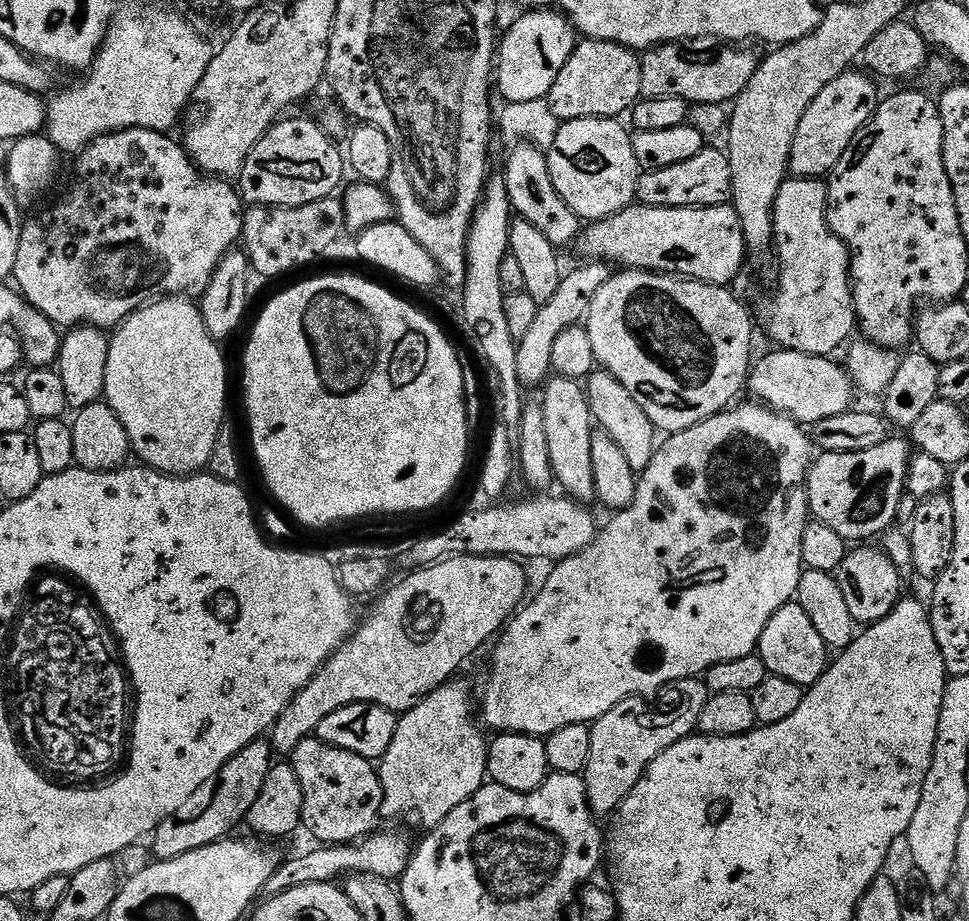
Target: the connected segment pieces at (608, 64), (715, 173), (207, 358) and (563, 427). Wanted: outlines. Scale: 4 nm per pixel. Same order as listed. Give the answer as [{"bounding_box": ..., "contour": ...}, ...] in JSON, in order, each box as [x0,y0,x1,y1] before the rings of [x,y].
[{"bounding_box":[547,39,642,122],"contour":[[[581,39],[570,54],[562,74],[548,91],[547,101],[550,110],[561,122],[581,120],[583,116],[620,118],[641,99],[642,70],[641,57],[633,49],[605,40]]]},{"bounding_box":[636,146,732,208],"contour":[[[705,146],[687,162],[678,162],[678,166],[644,172],[636,183],[636,200],[655,208],[709,208],[729,203],[731,199],[732,175],[728,153],[711,146]]]},{"bounding_box":[103,298,228,476],"contour":[[[161,298],[154,300],[138,309],[133,316],[128,317],[123,324],[115,329],[114,335],[108,345],[103,399],[122,422],[122,426],[128,435],[131,451],[135,455],[137,452],[144,459],[141,461],[147,467],[162,472],[166,476],[190,476],[203,473],[211,460],[211,454],[214,452],[215,440],[218,438],[221,428],[225,427],[226,424],[224,407],[228,404],[228,364],[224,361],[223,354],[220,353],[221,345],[216,337],[209,334],[204,316],[201,314],[199,307],[188,298]]]},{"bounding_box":[542,375,594,502],"contour":[[[553,375],[543,385],[542,403],[545,412],[546,439],[555,483],[565,488],[571,499],[577,502],[591,501],[594,490],[594,470],[590,462],[590,442],[594,435],[592,411],[588,405],[588,393],[581,381],[568,380],[565,376]]]}]

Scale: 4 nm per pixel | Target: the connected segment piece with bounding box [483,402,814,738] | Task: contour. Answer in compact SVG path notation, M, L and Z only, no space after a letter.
M759 403L740 404L729 407L727 410L719 412L718 415L712 416L709 420L698 422L694 426L690 426L690 430L682 430L681 432L671 433L667 437L668 440L657 447L656 453L652 455L650 466L646 466L643 472L639 473L636 481L636 493L630 502L628 508L621 508L615 513L616 516L608 525L603 525L602 530L597 531L596 537L592 540L590 546L586 546L578 554L574 554L570 558L559 561L555 565L556 568L544 580L544 585L540 588L540 593L536 597L533 595L517 611L516 615L508 621L506 627L499 633L498 639L495 641L496 649L492 652L492 669L488 672L488 681L484 684L484 720L483 723L493 728L493 733L503 734L506 732L517 732L523 736L538 736L546 738L550 734L554 734L558 730L562 730L562 726L574 726L575 724L591 725L598 718L602 718L602 714L606 714L606 710L614 710L614 706L618 706L618 702L629 700L631 696L651 697L653 694L665 689L669 684L673 684L675 680L691 680L699 677L701 674L713 668L715 664L722 662L730 662L734 658L746 658L753 655L757 651L760 639L762 638L762 630L766 626L766 622L770 622L770 618L774 618L774 614L778 614L778 610L782 606L793 603L796 591L800 585L800 575L806 571L804 567L804 559L802 558L802 534L806 530L806 526L810 522L810 509L808 506L808 489L805 487L808 479L808 470L812 467L814 459L814 441L807 431L796 421L791 420L788 416L783 416L781 412L773 412L771 408Z

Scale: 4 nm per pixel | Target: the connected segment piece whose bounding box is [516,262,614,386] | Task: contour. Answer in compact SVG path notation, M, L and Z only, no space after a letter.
M584 262L581 268L576 268L573 272L565 271L561 275L558 290L554 290L554 298L540 305L538 314L534 314L534 323L530 326L530 330L526 330L526 334L518 338L516 373L521 385L537 384L540 386L553 375L552 359L555 340L562 335L562 330L577 327L587 317L598 290L606 286L606 282L613 274L613 269L607 263Z

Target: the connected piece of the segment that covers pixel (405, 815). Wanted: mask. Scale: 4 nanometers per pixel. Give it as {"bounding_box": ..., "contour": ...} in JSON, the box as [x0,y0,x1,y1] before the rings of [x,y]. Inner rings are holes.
{"bounding_box":[378,678,489,830],"contour":[[[453,678],[441,688],[434,689],[426,699],[420,700],[409,712],[403,713],[403,715],[397,719],[394,738],[390,738],[390,746],[386,750],[384,757],[378,762],[378,771],[380,773],[380,781],[382,782],[382,794],[384,795],[384,801],[380,807],[380,814],[385,821],[387,819],[405,820],[410,827],[424,828],[423,830],[437,828],[442,822],[442,818],[446,818],[446,814],[450,814],[450,810],[454,810],[454,806],[462,806],[462,802],[469,800],[479,788],[484,787],[488,780],[489,741],[487,739],[484,740],[483,734],[480,733],[481,725],[478,723],[478,720],[478,725],[476,725],[476,720],[472,717],[472,688],[466,681],[460,679],[461,678]]]}

